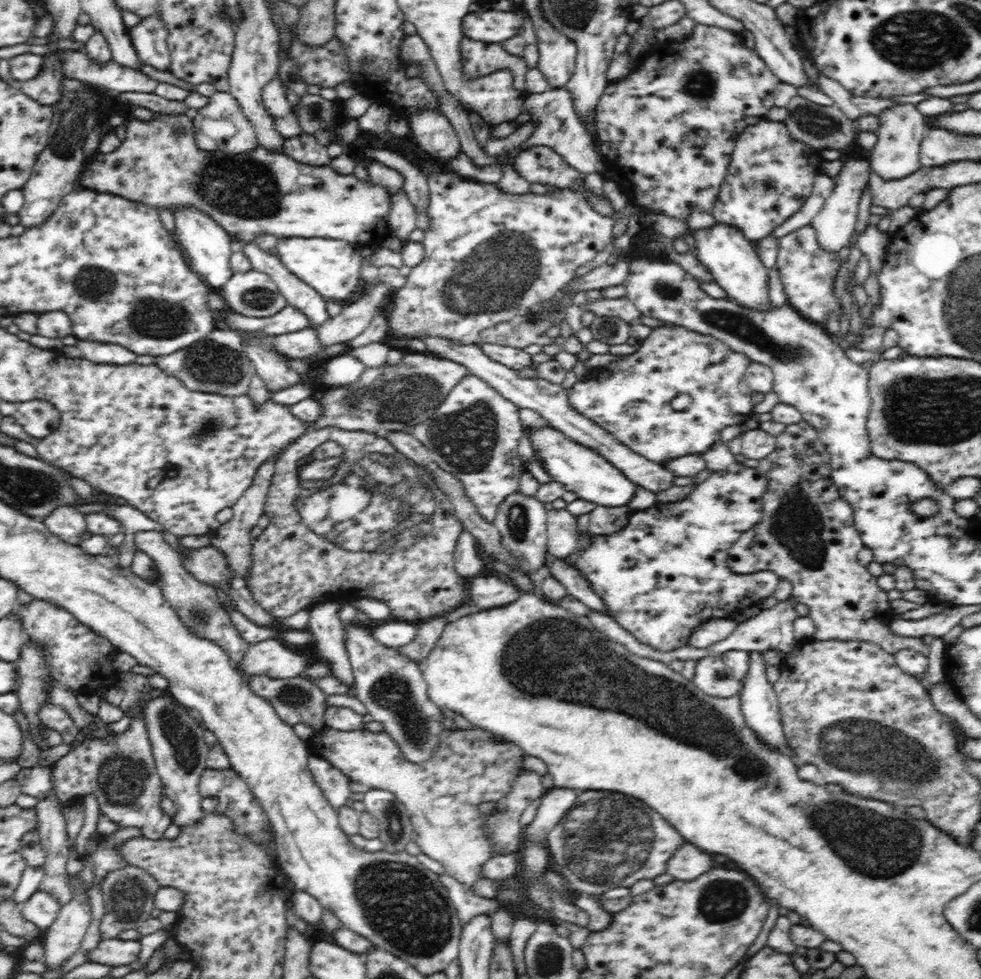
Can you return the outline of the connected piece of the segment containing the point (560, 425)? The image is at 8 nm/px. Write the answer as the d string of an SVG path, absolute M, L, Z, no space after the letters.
M427 336L419 338L427 348L427 354L433 354L442 359L453 360L463 367L466 367L472 375L481 378L486 384L495 388L506 400L513 402L519 409L530 408L534 412L538 412L542 418L548 420L550 427L564 433L568 438L580 443L582 446L597 451L610 464L613 464L628 480L650 490L650 492L660 492L667 490L674 484L674 475L669 470L664 470L660 463L654 464L646 457L640 456L628 448L626 445L614 439L614 435L608 433L604 428L597 425L593 420L582 416L580 412L570 407L566 389L559 384L552 384L542 378L524 378L518 375L518 371L508 368L504 364L500 364L484 354L480 349L480 344L456 344L448 341L446 338Z

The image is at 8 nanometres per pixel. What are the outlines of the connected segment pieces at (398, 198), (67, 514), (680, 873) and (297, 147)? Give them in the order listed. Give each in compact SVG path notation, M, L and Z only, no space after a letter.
M402 188L396 190L394 194L390 194L388 218L390 233L406 243L409 240L410 233L417 228L416 210Z
M75 505L60 506L43 521L50 532L58 535L64 542L80 546L84 536L88 536L85 515L78 512Z
M685 841L668 860L666 870L675 880L696 880L712 868L712 858L695 844Z
M304 132L298 137L285 139L283 153L298 162L314 166L328 166L333 159L326 147L318 144L313 135Z

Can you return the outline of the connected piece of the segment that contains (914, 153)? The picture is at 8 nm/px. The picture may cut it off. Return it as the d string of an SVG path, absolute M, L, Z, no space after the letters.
M911 103L898 104L886 109L878 117L878 142L870 151L871 170L882 180L900 180L921 167L919 151L923 137L927 134L926 117Z

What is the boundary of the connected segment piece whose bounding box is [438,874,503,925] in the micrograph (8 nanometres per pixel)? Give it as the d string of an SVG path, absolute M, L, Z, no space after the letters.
M440 874L438 879L440 879L441 885L448 889L448 897L456 907L462 925L465 925L473 917L481 914L491 915L503 907L496 898L488 899L478 896L469 886L458 882L449 874Z

